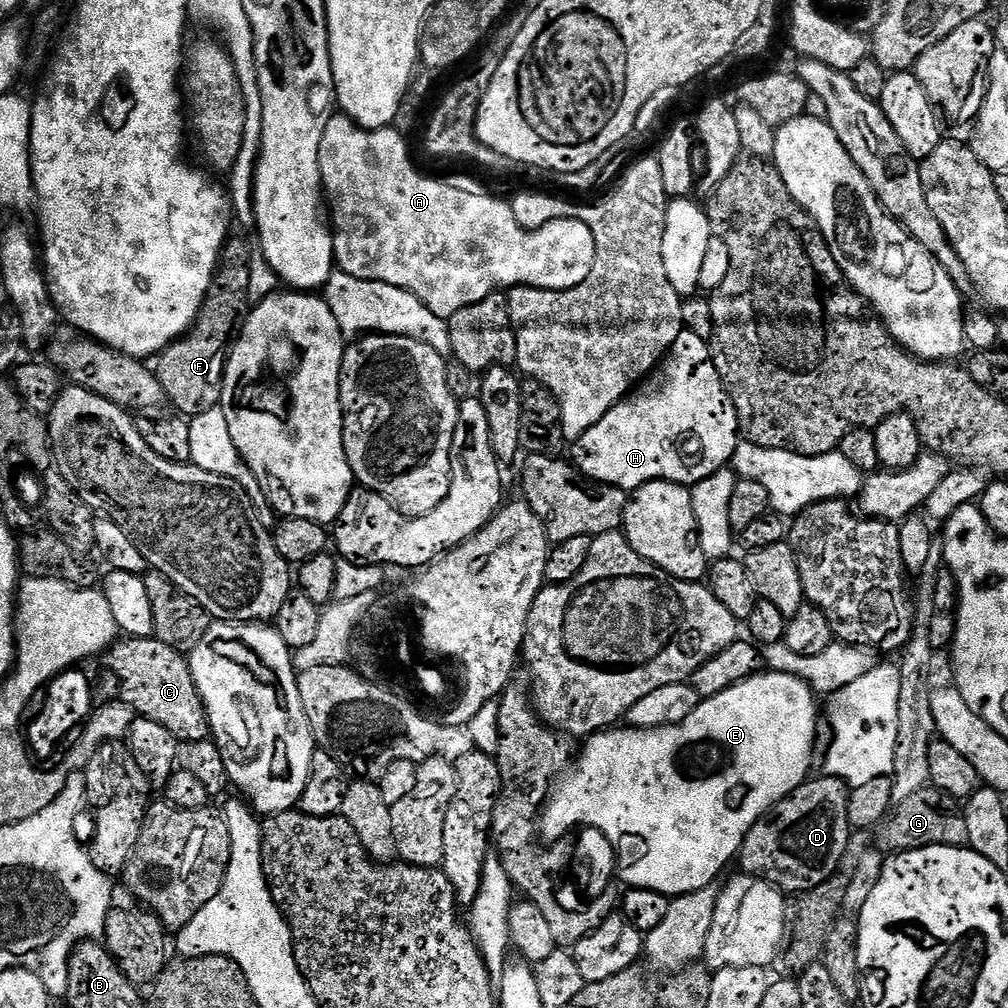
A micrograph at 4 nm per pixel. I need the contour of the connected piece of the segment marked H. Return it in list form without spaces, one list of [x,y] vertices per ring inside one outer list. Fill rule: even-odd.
[[[687,330],[680,332],[672,344],[671,352],[651,373],[651,380],[656,388],[647,392],[644,386],[637,387],[571,445],[573,456],[571,459],[589,480],[594,480],[597,484],[612,484],[616,488],[625,490],[635,490],[652,480],[672,480],[676,484],[691,486],[712,472],[718,471],[719,468],[725,467],[731,461],[736,448],[736,444],[732,442],[729,444],[664,444],[664,440],[676,440],[683,432],[692,436],[696,428],[704,428],[707,424],[712,424],[716,432],[725,432],[726,435],[734,437],[737,435],[736,411],[728,405],[728,392],[724,388],[724,383],[720,381],[719,374],[716,373],[709,341],[698,338],[698,334]]]

